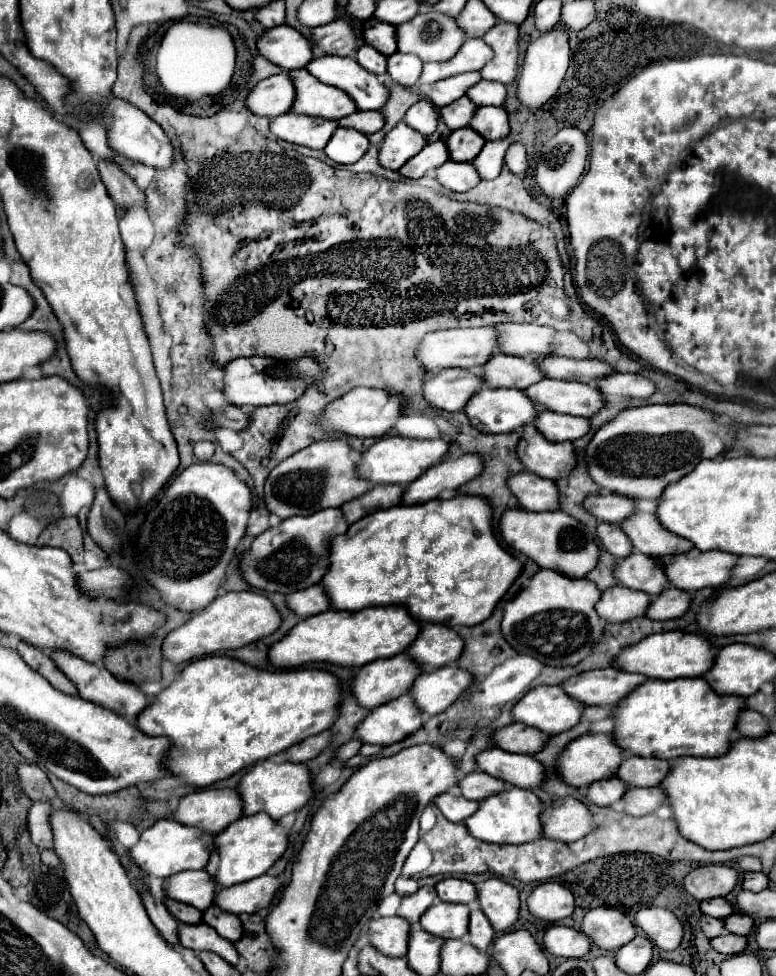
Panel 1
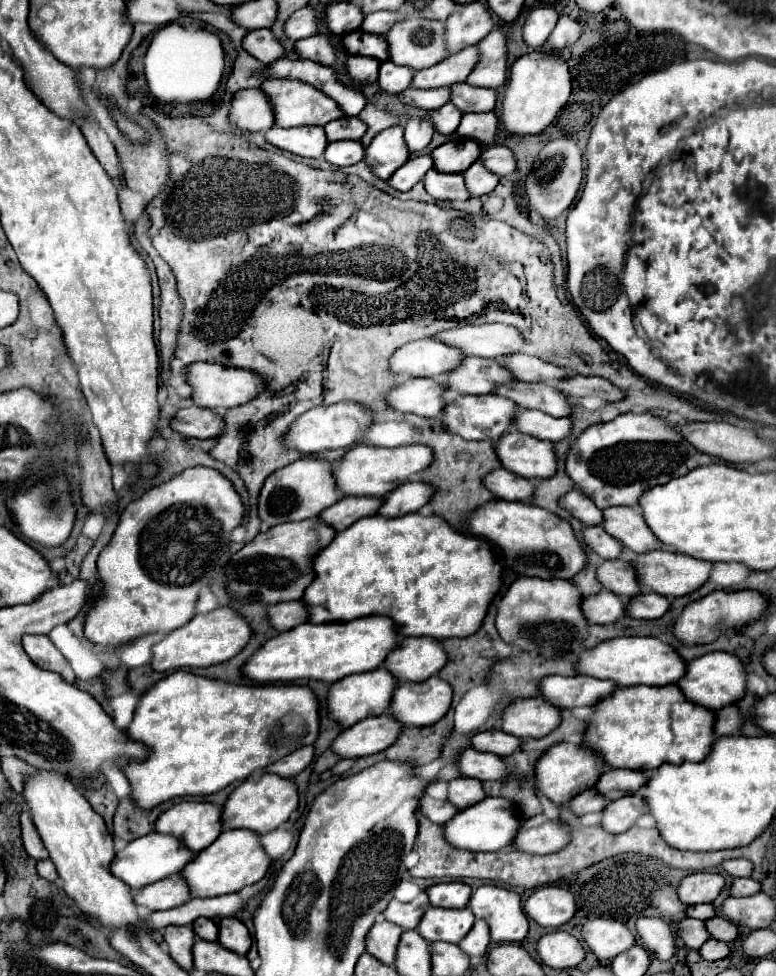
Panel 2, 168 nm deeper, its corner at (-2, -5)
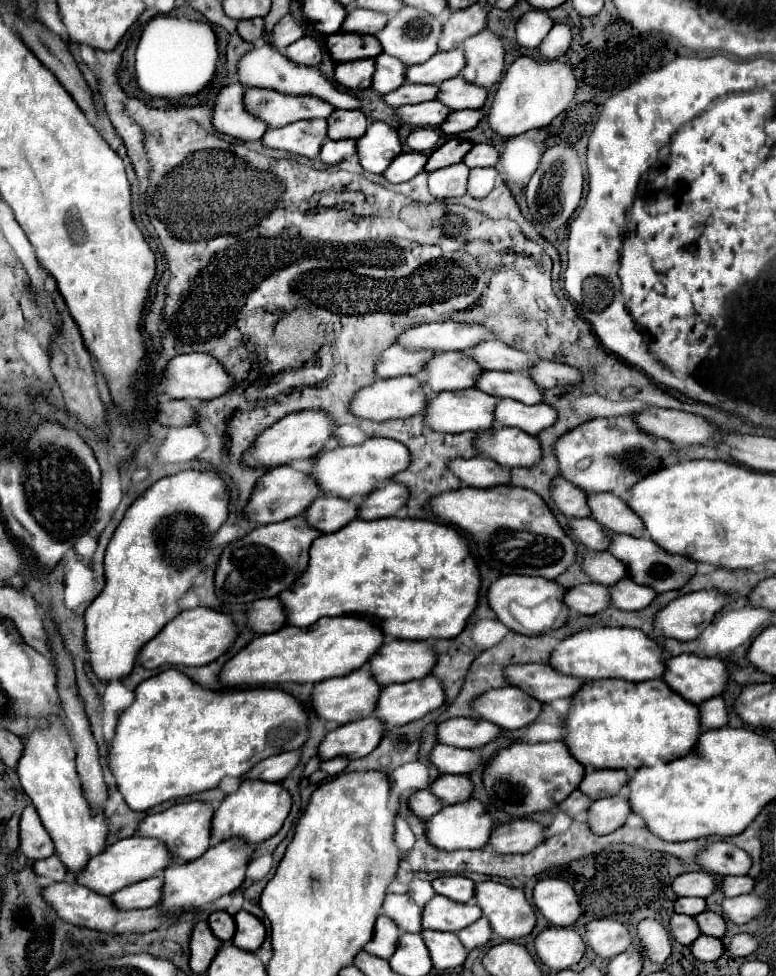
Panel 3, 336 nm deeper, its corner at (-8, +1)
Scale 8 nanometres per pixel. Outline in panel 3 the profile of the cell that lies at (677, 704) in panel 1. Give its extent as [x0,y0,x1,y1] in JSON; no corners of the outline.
[564,680,700,770]

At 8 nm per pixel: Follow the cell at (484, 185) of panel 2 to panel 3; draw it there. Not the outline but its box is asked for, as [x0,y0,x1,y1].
[468,168,498,198]

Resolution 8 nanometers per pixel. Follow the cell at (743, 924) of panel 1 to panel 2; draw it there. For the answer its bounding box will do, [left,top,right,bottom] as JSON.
[706,916,740,942]

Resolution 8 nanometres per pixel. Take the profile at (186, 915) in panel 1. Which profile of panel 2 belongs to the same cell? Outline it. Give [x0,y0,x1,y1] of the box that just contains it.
[192,918,218,942]

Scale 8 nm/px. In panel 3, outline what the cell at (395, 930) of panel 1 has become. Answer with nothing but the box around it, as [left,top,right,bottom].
[362,916,400,960]

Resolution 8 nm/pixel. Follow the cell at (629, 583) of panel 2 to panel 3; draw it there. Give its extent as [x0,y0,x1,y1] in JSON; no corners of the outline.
[582,550,626,586]

